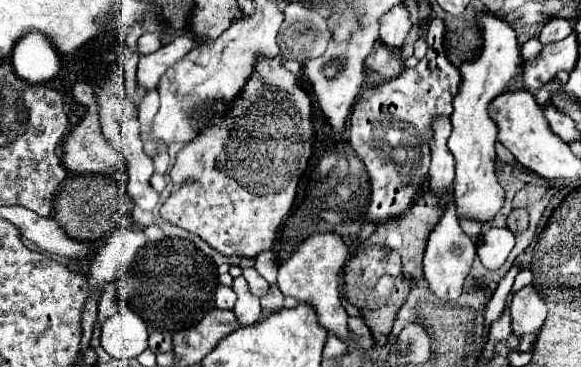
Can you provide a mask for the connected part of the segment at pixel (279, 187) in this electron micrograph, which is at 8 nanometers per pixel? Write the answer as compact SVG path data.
M279 56L257 62L259 66L253 66L247 84L231 102L229 112L215 118L213 126L205 128L195 140L179 150L171 168L175 190L161 206L161 216L165 220L201 236L225 256L255 258L273 246L275 232L295 202L297 184L315 144L315 128L311 122L313 100L303 86L303 78L289 72Z

